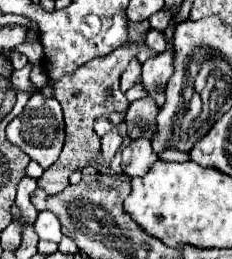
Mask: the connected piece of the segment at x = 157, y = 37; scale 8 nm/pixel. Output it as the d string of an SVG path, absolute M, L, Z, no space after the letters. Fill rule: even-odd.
M150 29L146 35L146 45L151 50L162 53L166 48L166 38L164 32Z

